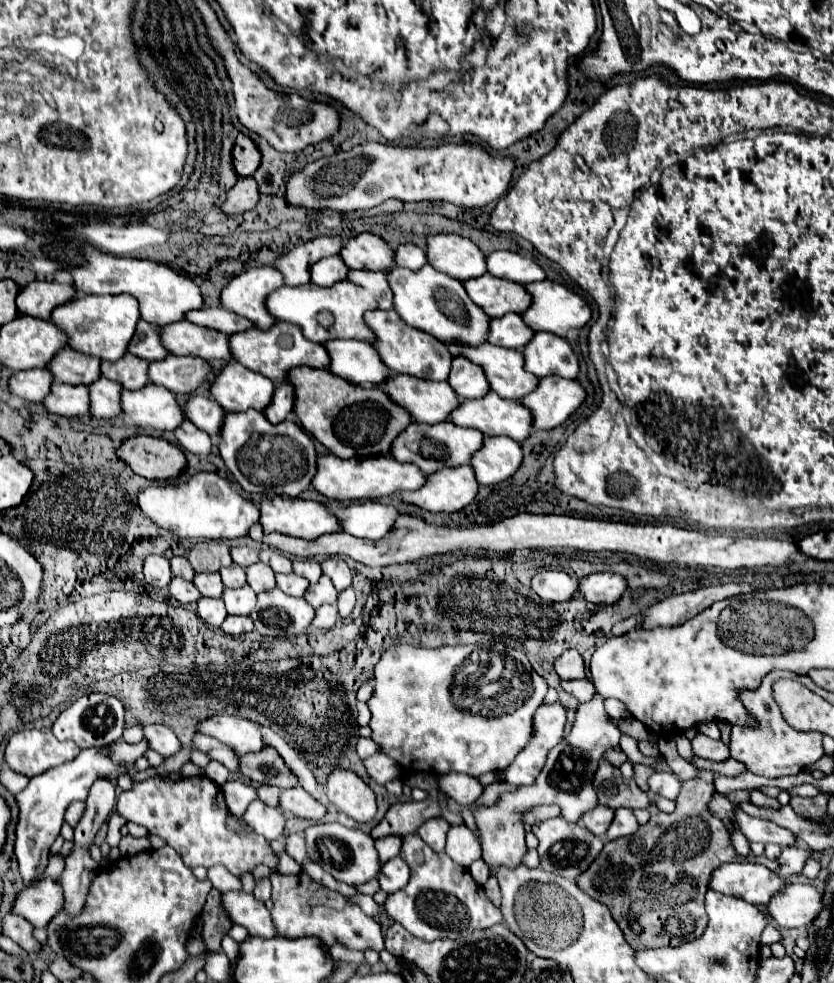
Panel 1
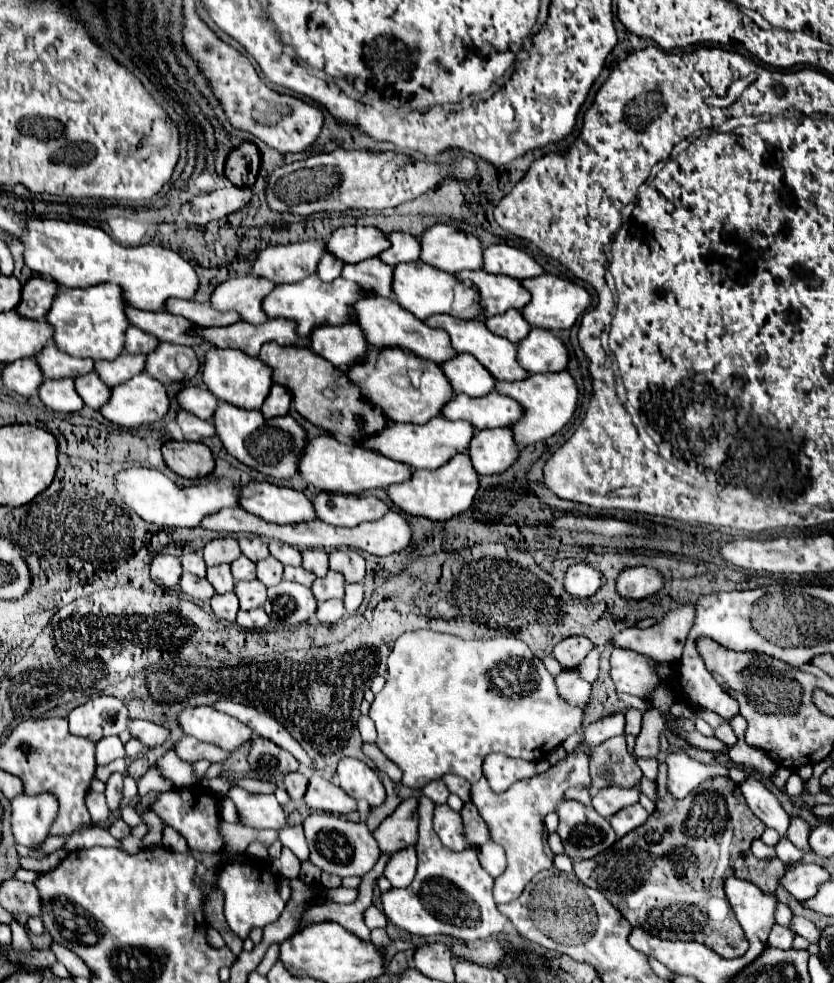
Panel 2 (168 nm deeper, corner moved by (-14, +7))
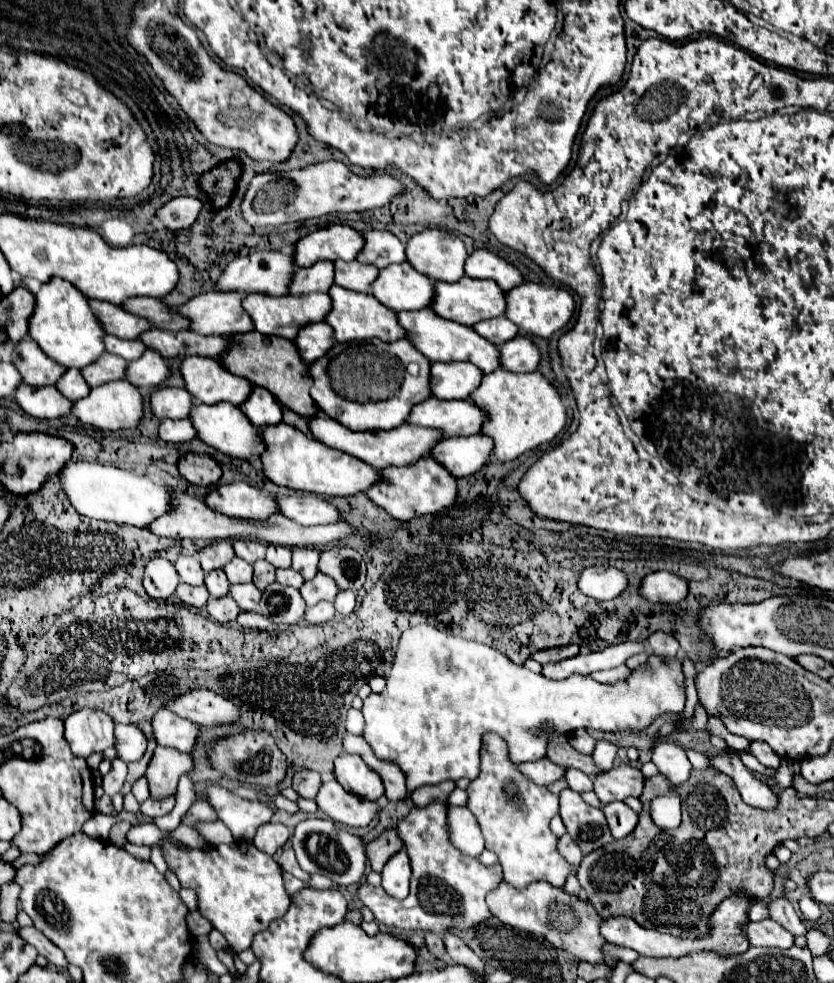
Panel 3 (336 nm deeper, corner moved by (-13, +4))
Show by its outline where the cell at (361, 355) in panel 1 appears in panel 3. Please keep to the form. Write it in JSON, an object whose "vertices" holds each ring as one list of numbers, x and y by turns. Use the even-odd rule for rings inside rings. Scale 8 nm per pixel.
{"vertices":[[311,323,299,331,295,345,297,345,303,361,313,363,313,361,325,357,331,351,331,347,335,345,333,329,329,329,329,325,325,325,325,323]]}

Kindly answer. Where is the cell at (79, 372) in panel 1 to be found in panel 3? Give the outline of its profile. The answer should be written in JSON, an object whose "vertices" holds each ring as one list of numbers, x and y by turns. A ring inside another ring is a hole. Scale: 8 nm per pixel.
{"vertices":[[27,337,17,343,13,351,13,363,19,369,23,383,33,387,55,385,57,377,65,373,63,365,57,365,51,357,45,357,45,353,41,353,41,347,31,339,27,341]]}

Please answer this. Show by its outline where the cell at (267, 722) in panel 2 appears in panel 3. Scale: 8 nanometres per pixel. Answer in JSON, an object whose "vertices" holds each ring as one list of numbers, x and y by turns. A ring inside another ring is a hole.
{"vertices":[[195,689,169,701,167,709,207,727,231,727,241,719,237,705,233,705,223,695,205,689]]}

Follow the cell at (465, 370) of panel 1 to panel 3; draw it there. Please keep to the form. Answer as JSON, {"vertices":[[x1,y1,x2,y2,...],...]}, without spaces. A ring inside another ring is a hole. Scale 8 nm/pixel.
{"vertices":[[433,363,431,391,439,399,469,399,481,385,483,373,473,363]]}

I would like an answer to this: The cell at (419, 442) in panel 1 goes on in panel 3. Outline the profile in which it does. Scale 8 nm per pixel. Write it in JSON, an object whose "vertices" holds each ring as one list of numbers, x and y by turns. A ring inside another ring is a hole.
{"vertices":[[321,413,319,417,309,419,309,427,315,439,323,441,325,445,339,449,343,453,349,453,369,465,373,465,375,469,385,469,389,465,413,465,413,461,419,461,421,457,425,457,429,453,429,449,433,449,433,445,437,445,437,441,445,439,445,435,441,435,441,431,437,429,429,429,429,427,421,427,421,425,401,425,397,429,391,431,349,431,349,427,341,425,339,421,333,421,331,417,327,417,325,413]]}

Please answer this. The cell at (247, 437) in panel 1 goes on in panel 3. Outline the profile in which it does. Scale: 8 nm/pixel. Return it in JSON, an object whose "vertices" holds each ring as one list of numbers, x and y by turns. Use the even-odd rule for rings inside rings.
{"vertices":[[221,401,221,403,217,403,217,405,197,403,197,405,193,407,193,413,191,413,189,419,191,419,193,427,197,429,199,439,203,439,207,445,219,449,221,453,225,453,225,455,229,455,229,457,251,461,251,459,259,459,259,455,261,455,263,449,265,449,263,439,261,439,263,427,255,427,255,425,245,417,245,413,241,413,239,407,229,405,229,403,225,403,225,401]]}

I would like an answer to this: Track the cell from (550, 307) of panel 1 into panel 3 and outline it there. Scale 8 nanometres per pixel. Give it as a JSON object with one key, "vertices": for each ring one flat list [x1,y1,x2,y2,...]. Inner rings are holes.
{"vertices":[[523,283,511,291,507,291,507,311,509,317,519,329,525,333,549,339,555,331,563,329,575,313,575,299,569,291,555,287,555,285,541,285,541,283]]}

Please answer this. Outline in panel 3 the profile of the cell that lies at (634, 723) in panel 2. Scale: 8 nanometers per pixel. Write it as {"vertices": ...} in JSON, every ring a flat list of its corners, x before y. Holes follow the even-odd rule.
{"vertices":[[599,739,597,741,597,747,593,751,593,759,599,767,603,769,611,769,617,761,617,751,619,751,619,745,611,743,611,741,605,741,605,739]]}

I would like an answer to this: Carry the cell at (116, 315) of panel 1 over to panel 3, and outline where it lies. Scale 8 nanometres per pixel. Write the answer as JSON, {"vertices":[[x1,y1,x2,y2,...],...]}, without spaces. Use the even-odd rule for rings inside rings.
{"vertices":[[51,279,41,287,35,299,35,311,29,319,29,335,37,341,45,355,65,367,83,369,105,353,103,337,107,333,101,329,93,309,89,309,89,299,75,285,69,285,69,281,63,279]]}

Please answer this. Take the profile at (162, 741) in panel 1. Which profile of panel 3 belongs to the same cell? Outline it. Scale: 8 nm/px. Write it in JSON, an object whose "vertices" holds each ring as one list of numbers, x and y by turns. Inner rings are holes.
{"vertices":[[115,725,115,747,117,747,117,755,125,761,139,761,147,749,147,737,145,733,141,733,135,725]]}

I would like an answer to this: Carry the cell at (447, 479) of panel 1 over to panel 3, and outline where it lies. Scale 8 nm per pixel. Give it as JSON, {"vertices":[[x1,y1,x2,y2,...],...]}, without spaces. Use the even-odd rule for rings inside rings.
{"vertices":[[423,457,411,467,387,467,383,469,383,477,385,481,373,485,367,495,373,503,383,507,391,517,399,521,435,515,441,509,453,507,457,501,457,479,433,457]]}

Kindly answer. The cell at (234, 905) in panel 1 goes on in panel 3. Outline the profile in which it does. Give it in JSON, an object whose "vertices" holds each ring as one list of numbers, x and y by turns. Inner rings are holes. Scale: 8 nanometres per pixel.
{"vertices":[[161,843,165,859,169,863,169,869,173,869,181,881,181,887,189,887,197,891,199,897,199,911,203,917,211,921,211,925,223,933,227,943,235,953,241,953,243,949,251,947,253,935,259,931,265,931,271,921,283,917,291,905,291,897,283,889,281,879,281,867,273,861,273,857,261,853,253,843,233,843,233,845,219,845,209,849,189,849,181,851,173,847,171,843]]}

